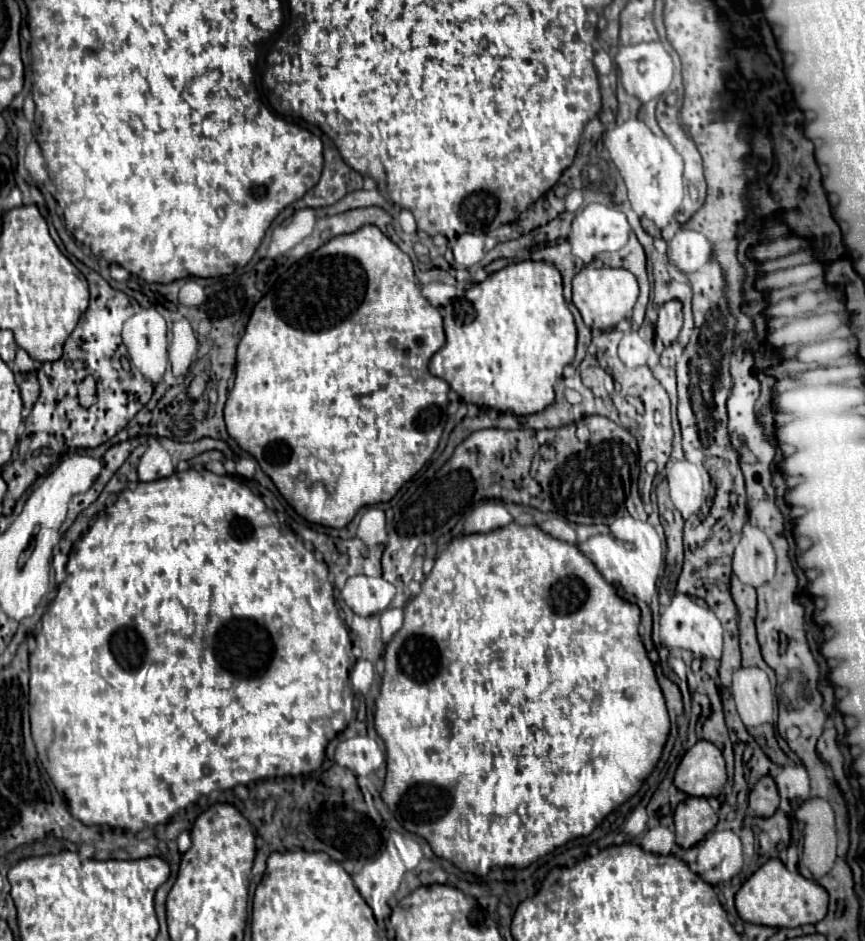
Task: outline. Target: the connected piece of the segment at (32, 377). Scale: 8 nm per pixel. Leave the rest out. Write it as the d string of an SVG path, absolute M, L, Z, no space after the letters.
M35 371L29 373L15 373L15 381L21 389L21 399L25 403L25 413L31 411L31 407L35 405L35 401L39 399L39 379Z

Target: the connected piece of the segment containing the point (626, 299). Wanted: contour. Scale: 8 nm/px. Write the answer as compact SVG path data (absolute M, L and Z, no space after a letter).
M583 267L573 277L573 303L579 309L585 325L589 321L591 327L597 327L597 329L611 329L611 327L615 327L621 319L625 319L629 315L629 311L633 309L637 297L639 297L637 279L627 269Z

